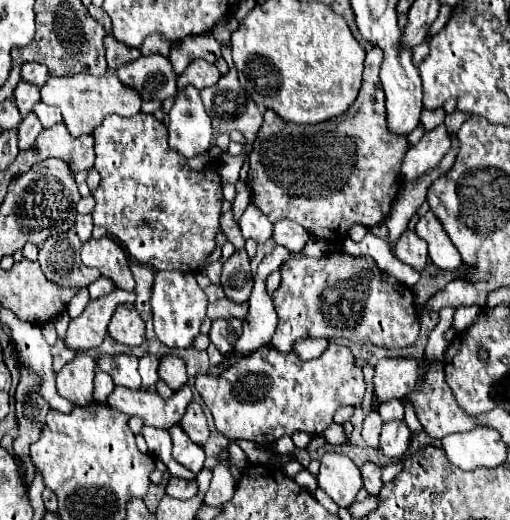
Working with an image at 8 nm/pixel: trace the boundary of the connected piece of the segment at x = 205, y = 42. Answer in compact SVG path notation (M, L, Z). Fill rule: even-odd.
M195 34L191 38L185 38L183 42L175 42L169 54L169 60L173 64L173 70L181 74L187 64L195 58L203 58L207 62L215 62L221 56L219 42L213 34Z

